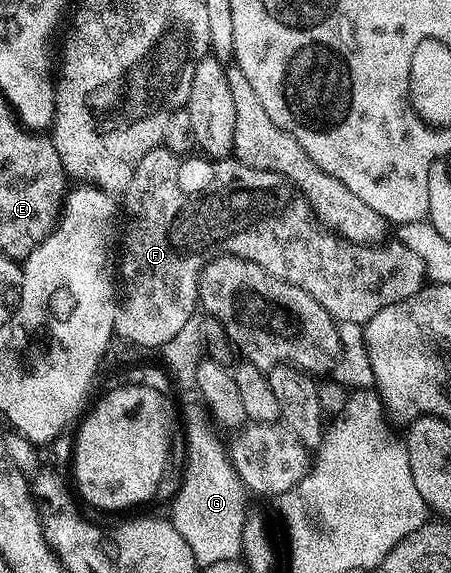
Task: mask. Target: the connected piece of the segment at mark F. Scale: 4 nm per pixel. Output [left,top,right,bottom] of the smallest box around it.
[115,145,425,349]

